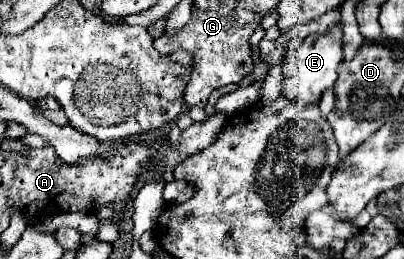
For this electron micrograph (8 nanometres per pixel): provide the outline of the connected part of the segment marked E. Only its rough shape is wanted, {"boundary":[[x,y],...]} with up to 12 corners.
{"boundary":[[341,24],[285,50],[281,96],[317,104],[343,60]]}

